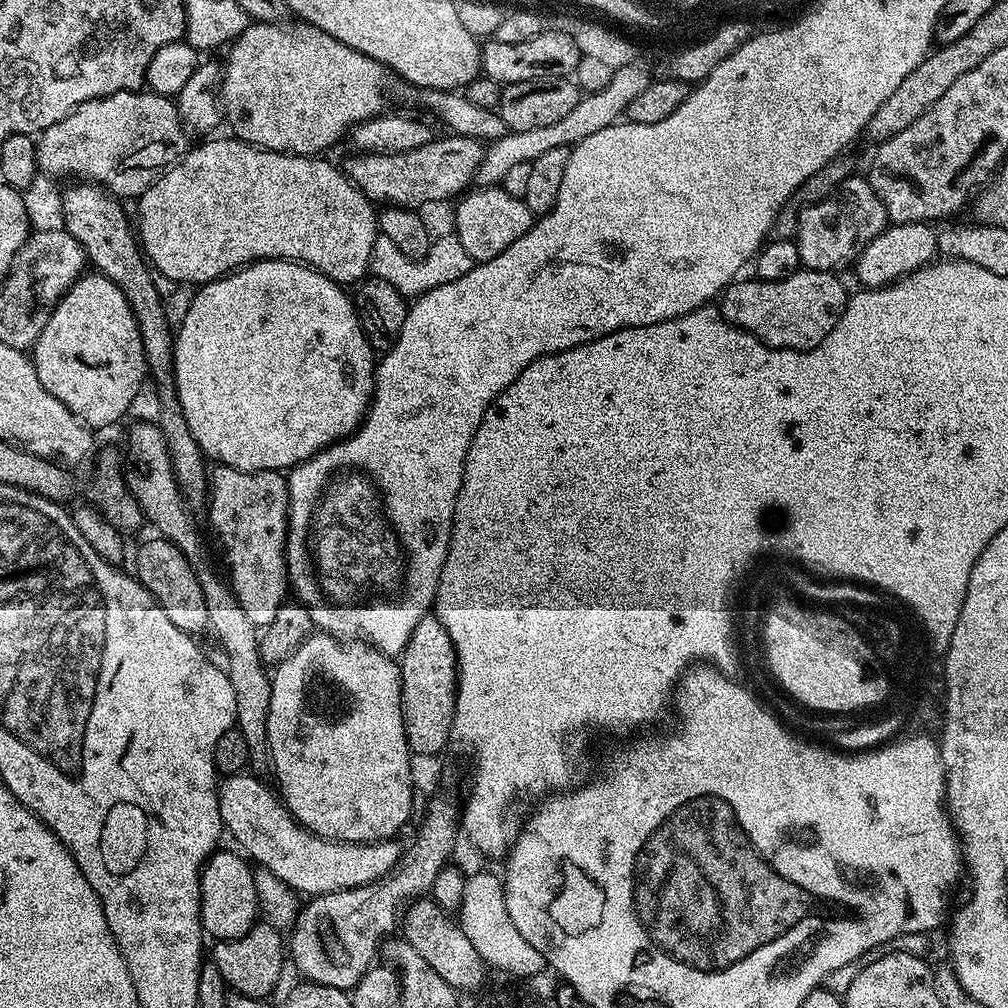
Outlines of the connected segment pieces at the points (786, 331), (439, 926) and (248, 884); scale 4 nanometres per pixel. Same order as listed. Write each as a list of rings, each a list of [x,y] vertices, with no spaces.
[[[801,270],[795,272],[785,280],[753,280],[737,279],[724,289],[718,300],[720,315],[739,328],[757,336],[769,348],[789,348],[795,352],[805,352],[808,348],[816,348],[830,334],[832,327],[840,321],[844,308],[848,304],[849,289],[844,289],[841,277],[835,272],[809,272]]]
[[[420,898],[409,903],[402,916],[403,939],[411,948],[418,950],[426,962],[430,962],[434,974],[438,974],[438,978],[446,981],[451,988],[480,988],[484,984],[485,962],[478,950],[470,946],[470,938],[466,938],[459,923],[448,916],[451,915],[431,898]]]
[[[239,851],[236,852],[213,852],[204,861],[200,874],[200,922],[213,941],[242,938],[242,934],[258,922],[260,899],[256,893],[256,872],[253,865]]]

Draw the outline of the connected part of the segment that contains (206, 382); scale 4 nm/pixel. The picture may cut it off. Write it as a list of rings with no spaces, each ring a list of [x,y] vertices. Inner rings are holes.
[[[258,260],[218,280],[195,289],[196,297],[188,304],[184,312],[184,321],[180,332],[174,336],[174,371],[176,373],[176,396],[190,426],[190,434],[198,442],[205,457],[212,456],[225,468],[236,468],[239,472],[271,472],[273,470],[291,470],[311,456],[352,435],[360,426],[371,403],[376,386],[377,361],[372,360],[374,350],[368,345],[360,325],[360,314],[353,297],[348,296],[343,287],[323,276],[307,264],[291,260]]]

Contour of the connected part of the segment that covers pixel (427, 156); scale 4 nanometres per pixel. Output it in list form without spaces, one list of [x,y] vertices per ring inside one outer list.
[[[447,135],[405,152],[353,154],[342,164],[342,171],[356,187],[364,191],[369,200],[385,200],[383,203],[388,206],[420,210],[423,204],[436,204],[439,200],[448,200],[456,195],[459,197],[469,187],[468,182],[470,184],[475,179],[480,163],[484,161],[486,148],[472,136]]]

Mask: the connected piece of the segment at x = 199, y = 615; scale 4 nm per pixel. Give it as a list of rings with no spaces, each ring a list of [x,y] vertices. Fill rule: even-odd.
[[[163,538],[155,539],[146,541],[137,550],[135,579],[139,580],[143,588],[156,599],[162,610],[166,610],[170,622],[174,622],[178,630],[189,634],[205,631],[208,628],[208,615],[196,569],[190,566],[190,562],[184,557],[182,550],[178,550],[178,546]]]

